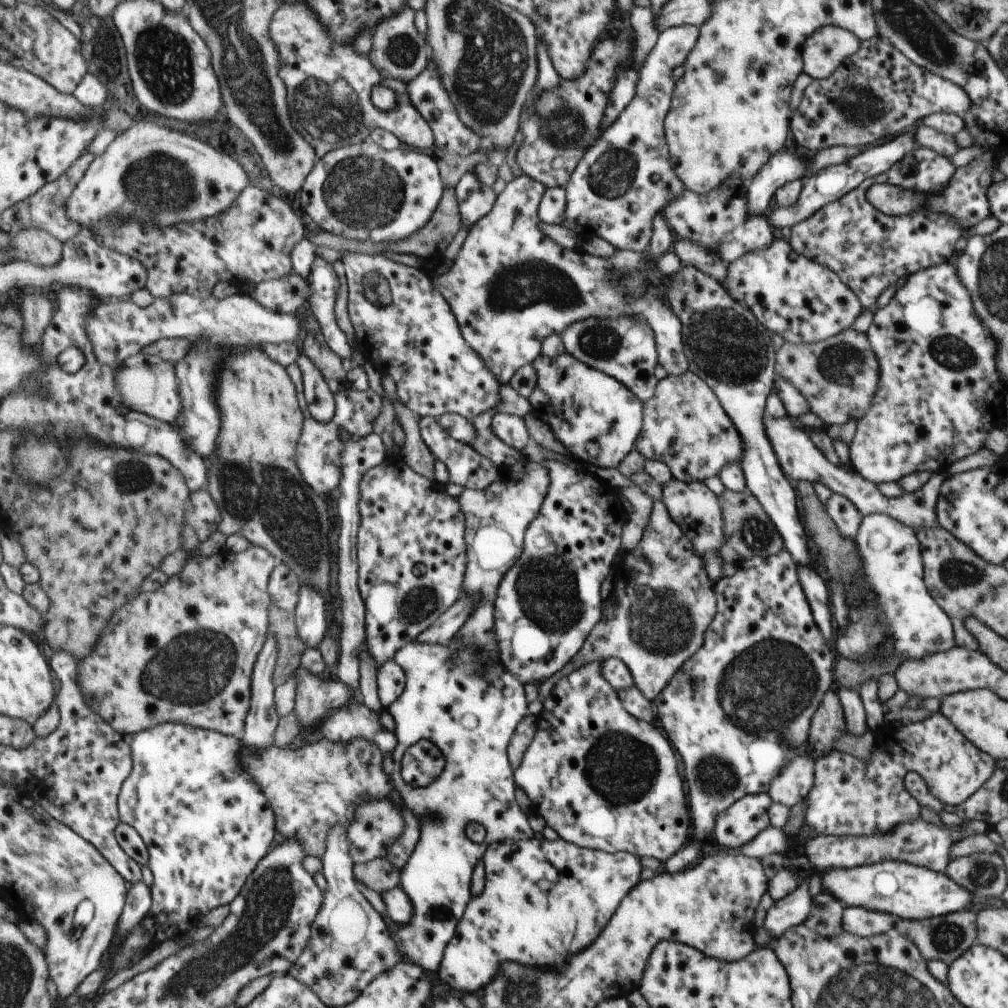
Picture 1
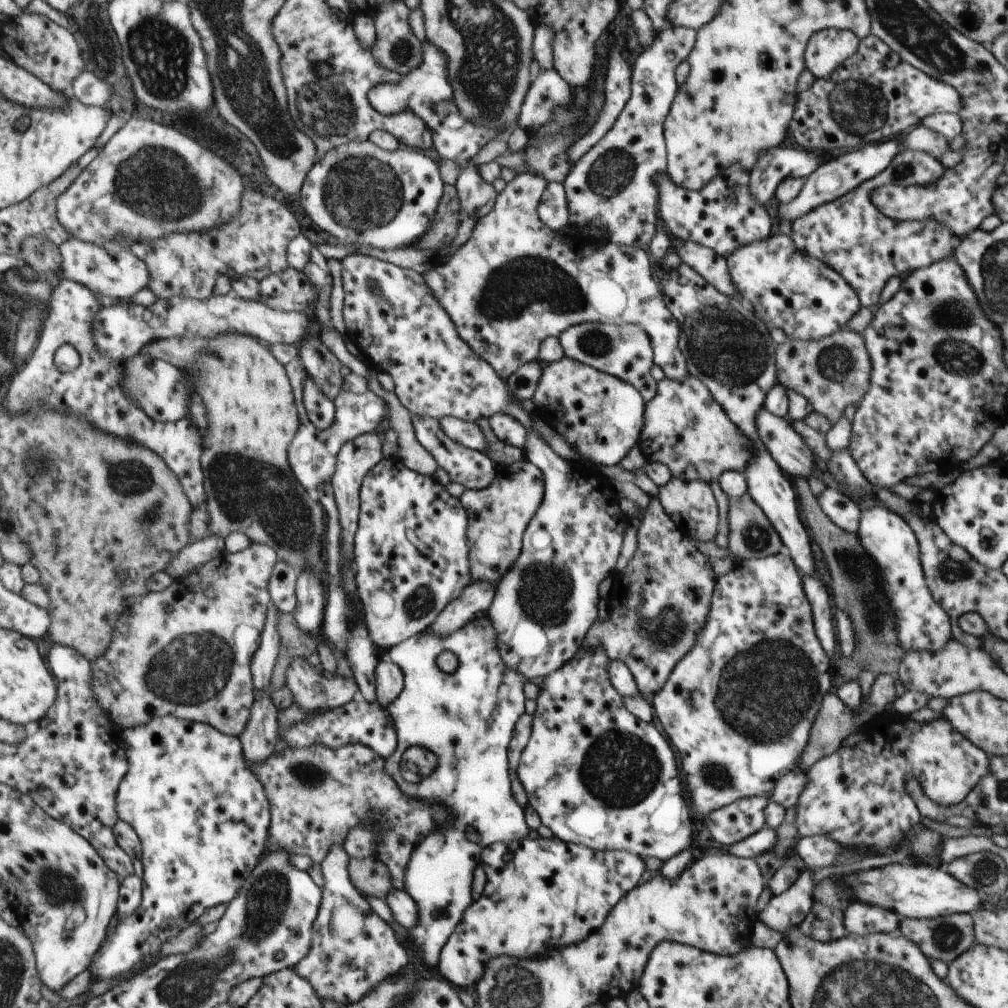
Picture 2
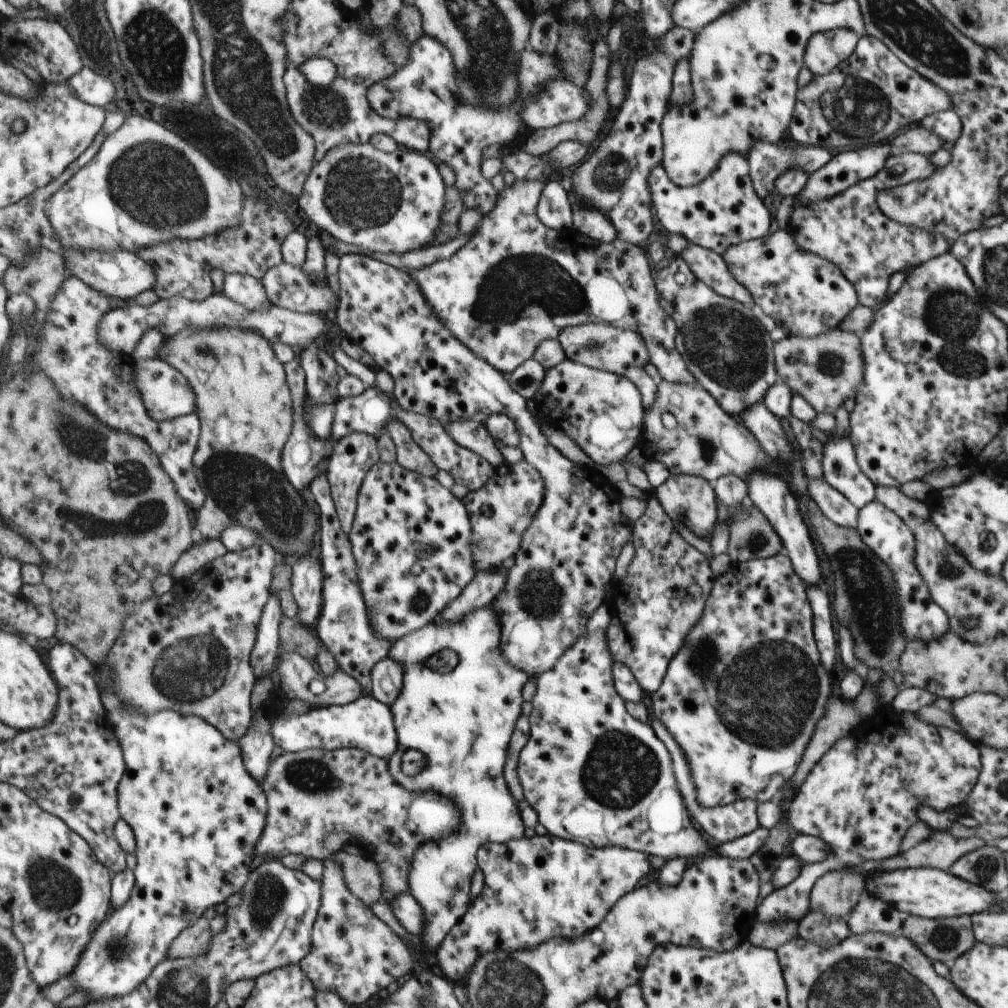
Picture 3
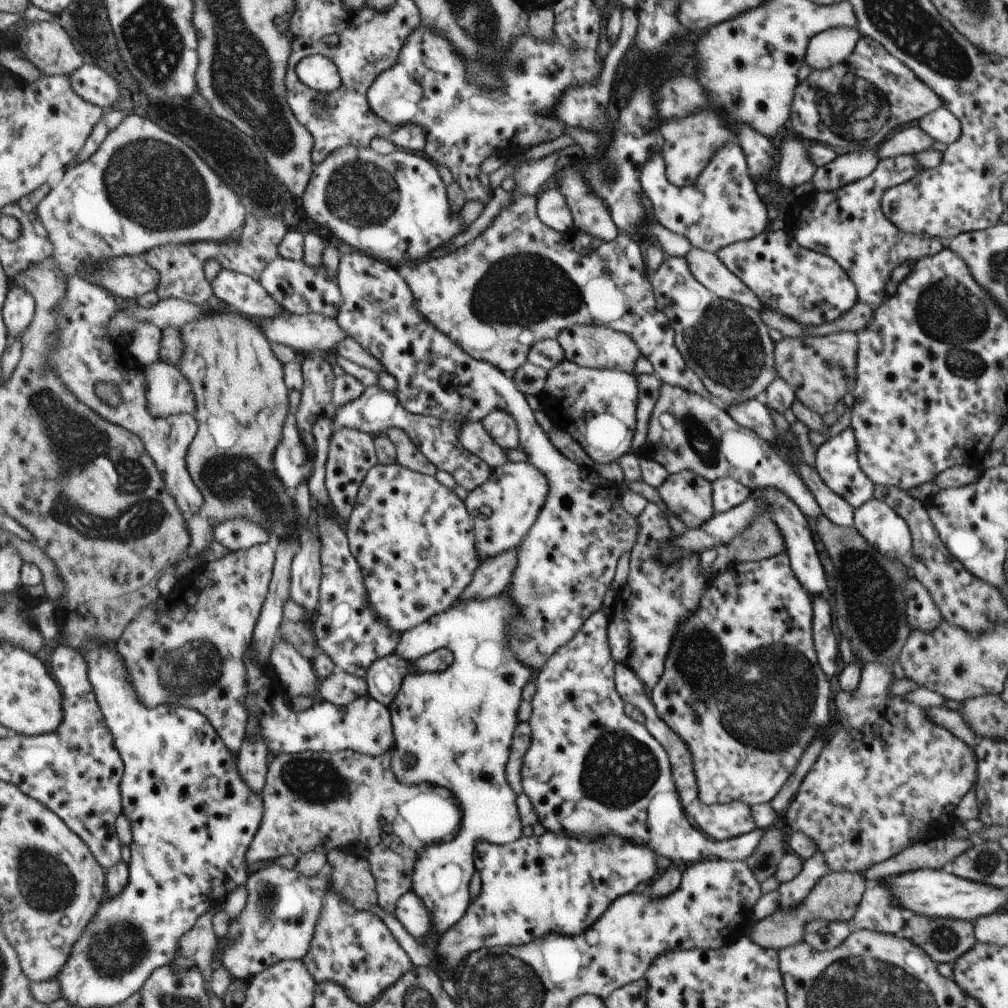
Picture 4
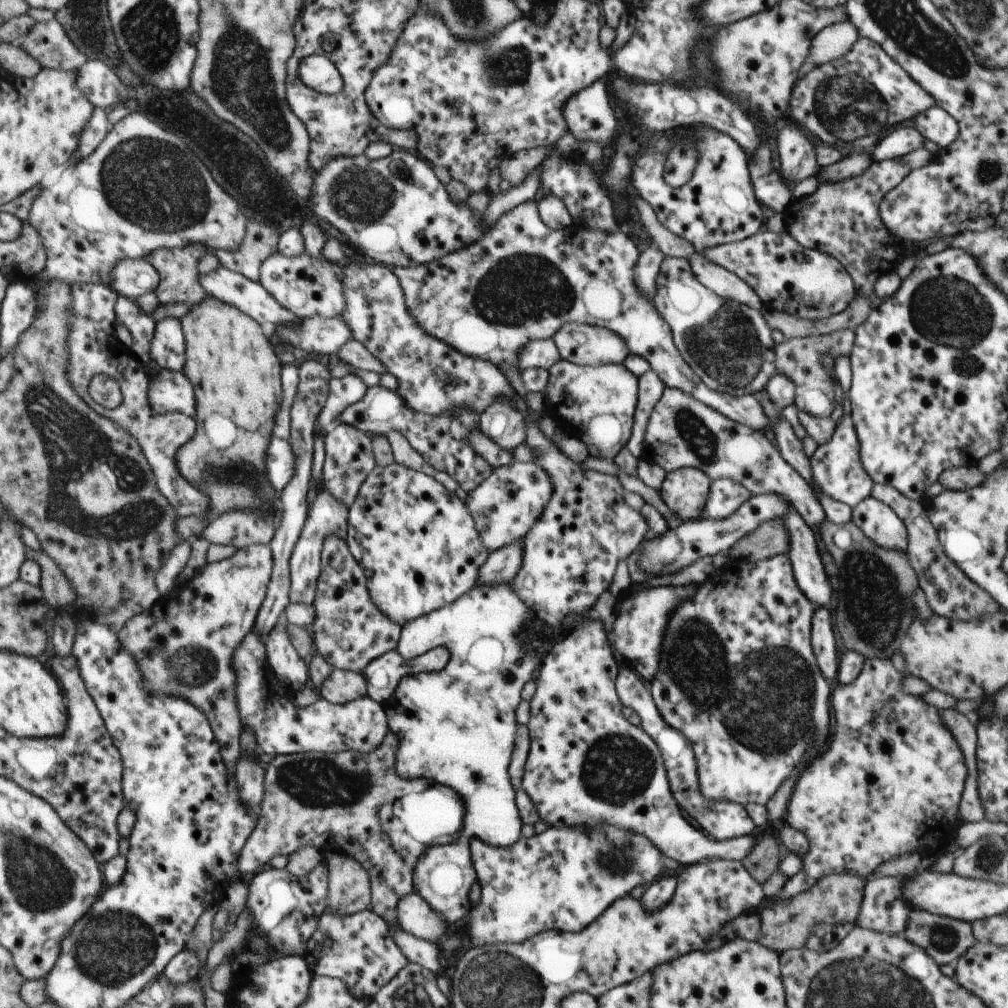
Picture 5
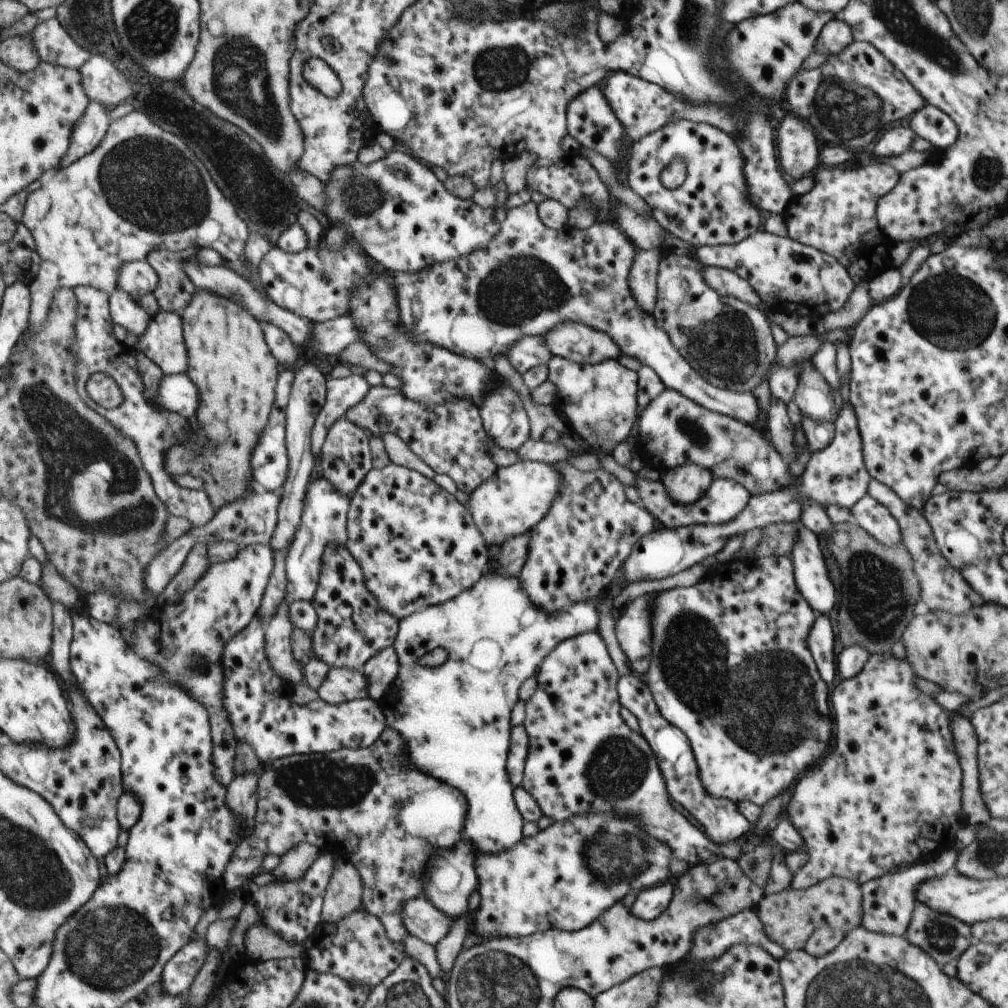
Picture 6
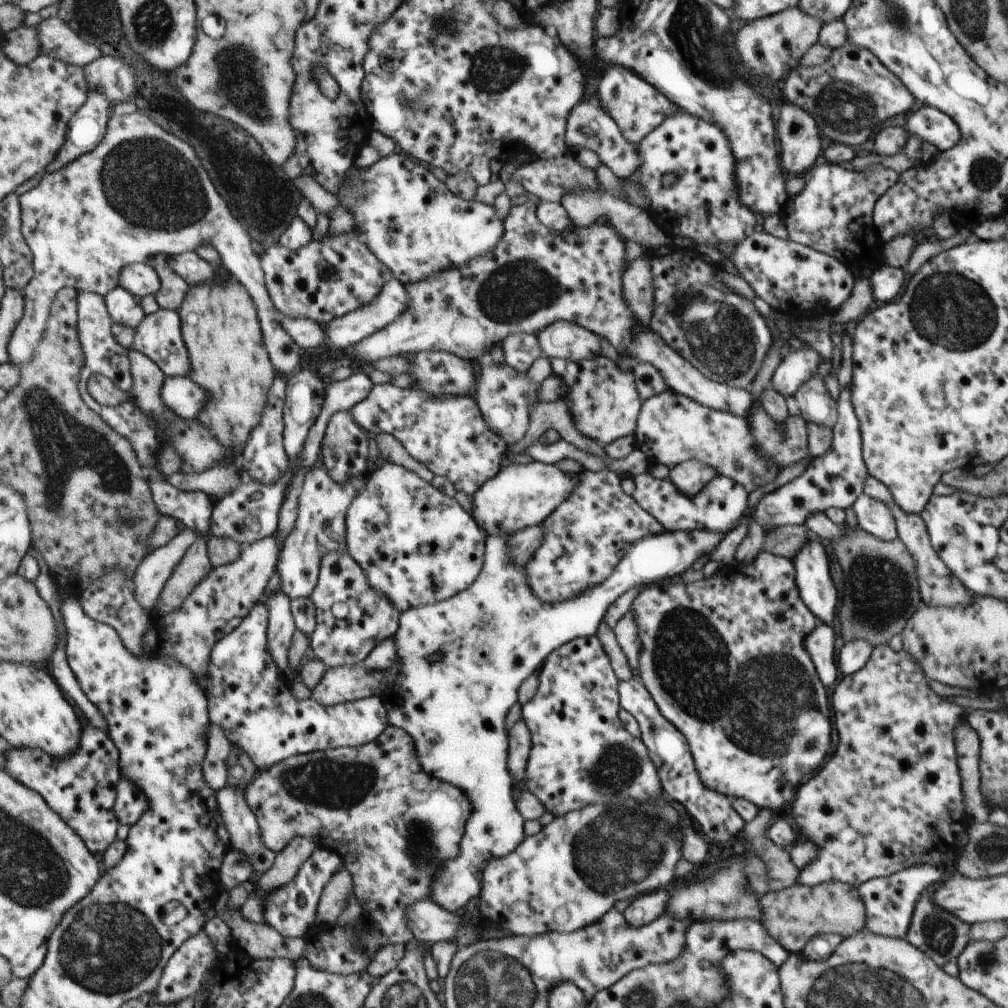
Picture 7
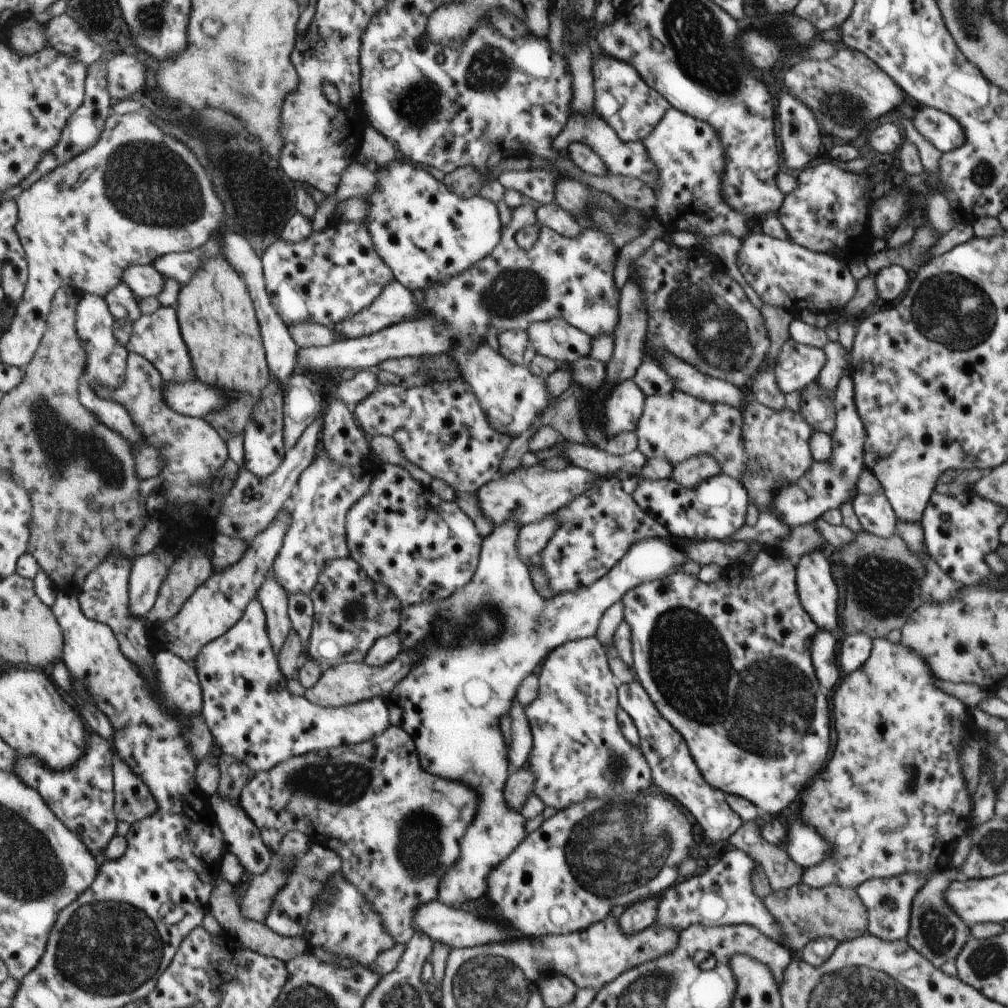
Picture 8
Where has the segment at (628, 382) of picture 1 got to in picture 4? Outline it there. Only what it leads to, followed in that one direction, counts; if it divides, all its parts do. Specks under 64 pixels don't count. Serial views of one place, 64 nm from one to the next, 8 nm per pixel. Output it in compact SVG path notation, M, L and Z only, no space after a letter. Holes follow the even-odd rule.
M593 323L592 325L570 326L569 329L562 330L561 333L558 334L557 340L564 352L565 360L577 363L580 367L589 367L592 369L618 368L618 370L624 370L625 372L628 372L628 374L635 375L638 382L639 395L637 405L637 426L628 451L638 455L647 440L651 415L660 396L662 382L654 373L635 374L634 364L636 364L638 358L642 357L642 354L632 336L625 334L622 331L617 331L616 328L600 326L598 323Z

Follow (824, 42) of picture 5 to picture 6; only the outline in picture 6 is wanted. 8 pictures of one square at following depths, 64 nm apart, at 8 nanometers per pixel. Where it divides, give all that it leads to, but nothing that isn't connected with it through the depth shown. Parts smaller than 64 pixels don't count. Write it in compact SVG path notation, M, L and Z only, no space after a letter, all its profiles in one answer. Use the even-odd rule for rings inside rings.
M835 18L820 32L814 48L816 51L830 57L834 54L841 54L856 40L853 38L853 28L842 19Z

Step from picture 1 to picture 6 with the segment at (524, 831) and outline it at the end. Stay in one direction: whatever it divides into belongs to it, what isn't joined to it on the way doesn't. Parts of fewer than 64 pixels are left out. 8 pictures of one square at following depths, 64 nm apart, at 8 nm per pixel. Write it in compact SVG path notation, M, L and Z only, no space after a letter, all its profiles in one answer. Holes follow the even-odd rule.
M489 568L473 589L458 594L449 602L428 606L400 620L400 632L393 645L401 662L400 676L380 700L388 716L388 727L405 736L410 746L408 758L418 770L426 770L426 774L434 774L434 778L442 778L442 782L458 786L458 790L470 798L466 838L461 838L454 850L438 853L434 862L430 862L423 892L438 910L444 911L452 920L462 917L462 914L469 914L469 900L480 888L476 866L478 854L483 856L508 852L524 838L522 830L525 821L514 804L514 788L510 784L512 776L508 772L509 754L512 751L510 712L518 702L518 690L522 690L525 683L536 675L545 659L562 642L580 634L598 631L597 604L611 597L612 584L602 590L597 598L578 602L564 610L545 612L534 606L518 575ZM438 648L447 651L446 664L440 668L421 666L421 658Z

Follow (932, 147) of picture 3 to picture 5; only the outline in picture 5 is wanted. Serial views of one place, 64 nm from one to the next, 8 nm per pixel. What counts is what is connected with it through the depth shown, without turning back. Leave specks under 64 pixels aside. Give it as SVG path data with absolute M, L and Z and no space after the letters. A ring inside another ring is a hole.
M902 126L892 130L886 138L882 138L882 141L878 142L877 149L872 152L872 156L876 161L898 159L918 148L923 148L924 140L924 136L912 126L906 128Z

